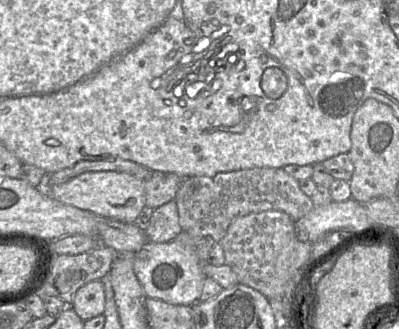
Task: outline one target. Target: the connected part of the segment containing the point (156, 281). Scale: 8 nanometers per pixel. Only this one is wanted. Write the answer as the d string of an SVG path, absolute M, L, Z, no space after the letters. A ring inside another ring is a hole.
M176 239L168 243L146 243L134 255L133 270L146 297L173 305L192 306L198 302L207 278L195 250Z

